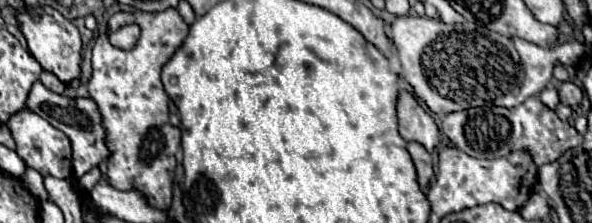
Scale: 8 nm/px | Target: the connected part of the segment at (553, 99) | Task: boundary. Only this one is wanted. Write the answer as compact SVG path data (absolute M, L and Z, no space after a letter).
M548 86L548 88L544 88L542 92L540 92L540 102L542 104L546 104L548 108L556 108L558 106L558 92L556 92L556 88L552 88L552 86Z

